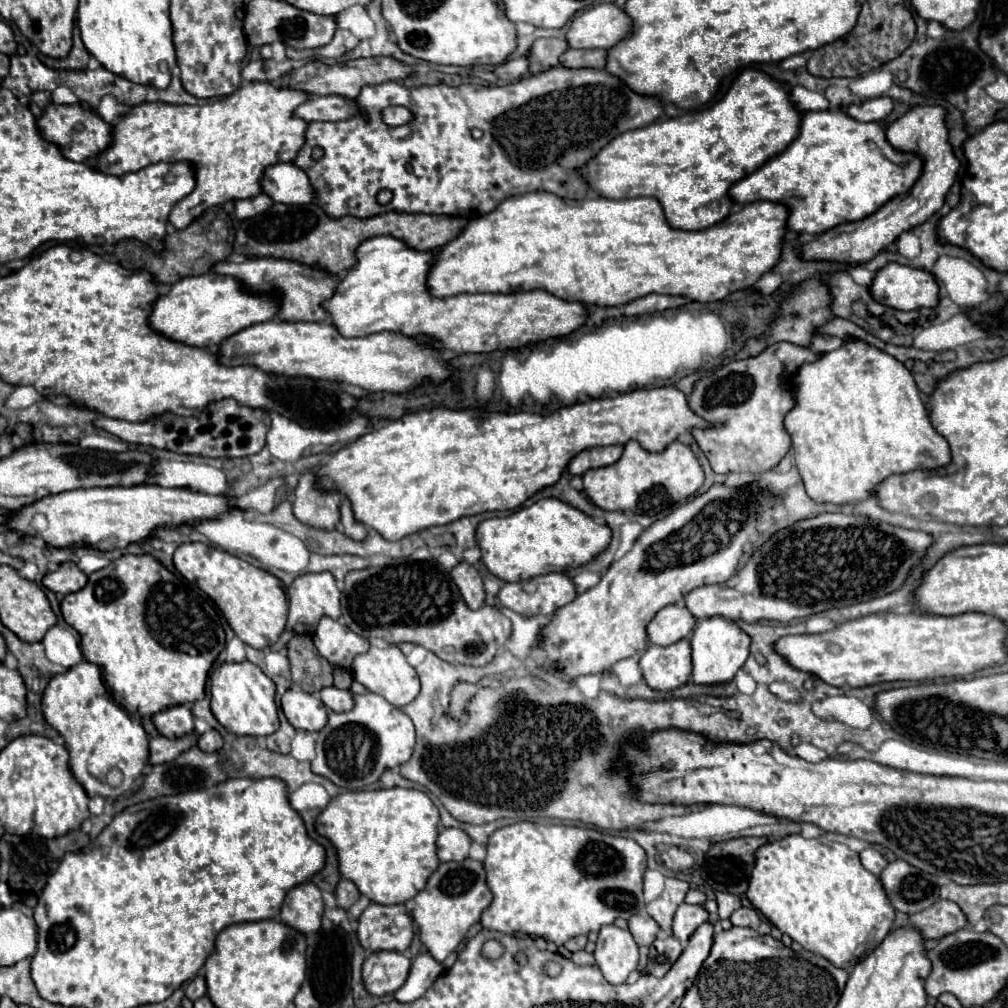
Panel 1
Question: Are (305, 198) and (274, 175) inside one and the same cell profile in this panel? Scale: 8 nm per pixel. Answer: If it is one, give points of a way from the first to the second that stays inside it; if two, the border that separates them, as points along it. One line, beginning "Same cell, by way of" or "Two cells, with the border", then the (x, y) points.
Same cell, by way of (284, 188)

